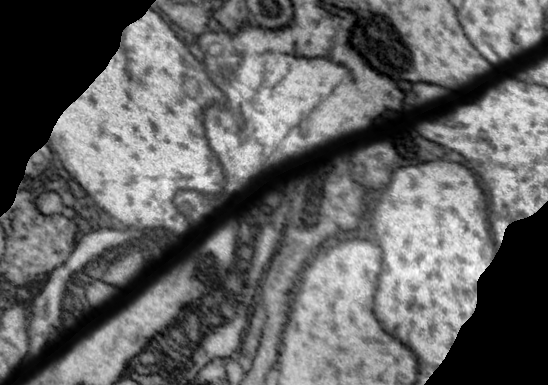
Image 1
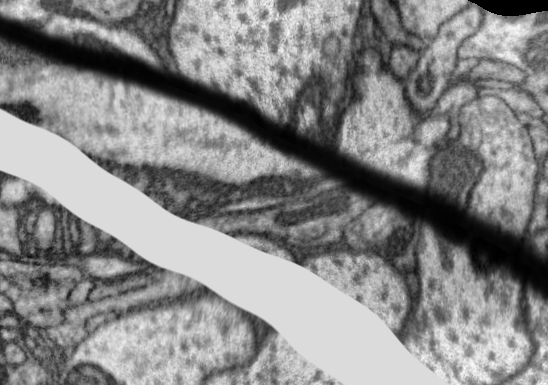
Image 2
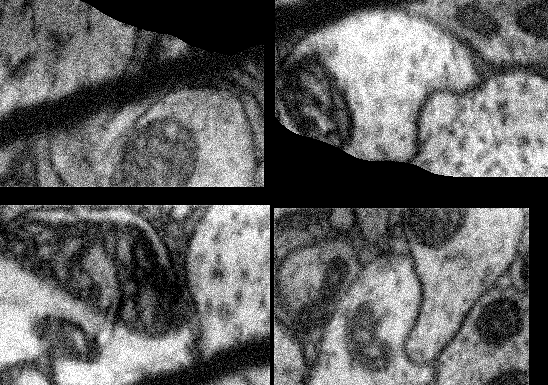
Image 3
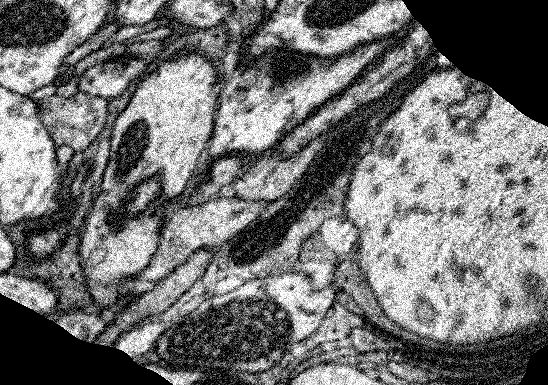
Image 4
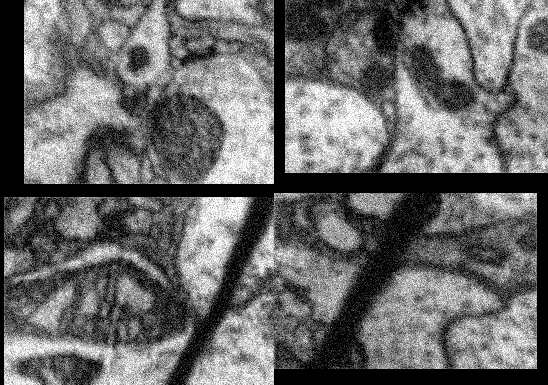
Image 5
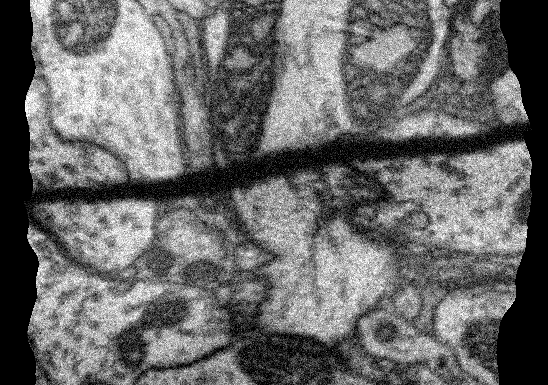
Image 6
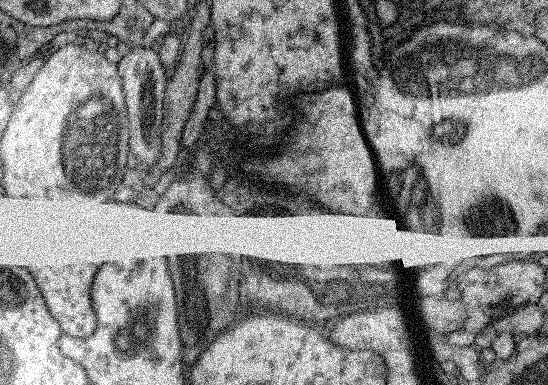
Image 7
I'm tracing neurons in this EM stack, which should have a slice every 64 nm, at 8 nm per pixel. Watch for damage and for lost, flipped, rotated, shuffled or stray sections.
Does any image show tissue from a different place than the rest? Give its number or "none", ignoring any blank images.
4

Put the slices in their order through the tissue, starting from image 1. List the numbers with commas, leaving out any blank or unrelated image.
1, 2, 6, 5, 3, 7

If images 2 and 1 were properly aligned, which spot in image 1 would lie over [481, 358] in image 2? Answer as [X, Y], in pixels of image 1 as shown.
[530, 134]

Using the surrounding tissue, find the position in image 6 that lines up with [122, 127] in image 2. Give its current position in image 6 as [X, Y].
[309, 24]

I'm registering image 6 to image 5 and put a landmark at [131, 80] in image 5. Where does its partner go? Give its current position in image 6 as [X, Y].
[355, 318]

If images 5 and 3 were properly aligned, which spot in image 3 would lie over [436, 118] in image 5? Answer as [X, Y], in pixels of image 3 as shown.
[353, 377]

